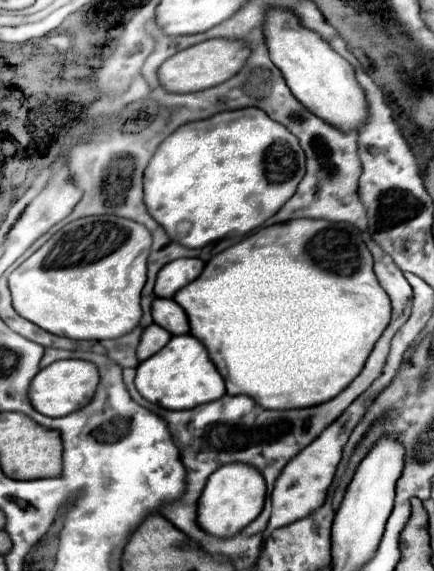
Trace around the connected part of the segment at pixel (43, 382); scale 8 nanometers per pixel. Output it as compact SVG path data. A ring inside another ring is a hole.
M70 359L70 361L56 361L52 365L48 365L46 369L42 369L30 385L30 403L34 405L34 409L46 417L64 417L70 415L74 411L78 411L80 407L86 407L86 403L90 403L90 399L94 397L94 391L100 383L100 373L98 367L90 361L80 361L80 359Z

